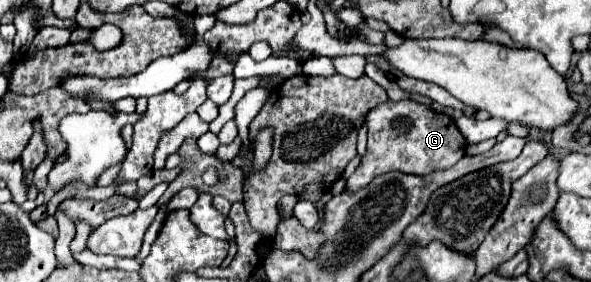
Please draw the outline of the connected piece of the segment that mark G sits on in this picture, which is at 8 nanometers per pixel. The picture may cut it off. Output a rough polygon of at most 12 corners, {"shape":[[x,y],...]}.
{"shape":[[415,101],[369,111],[349,193],[389,171],[453,167],[467,141]]}

